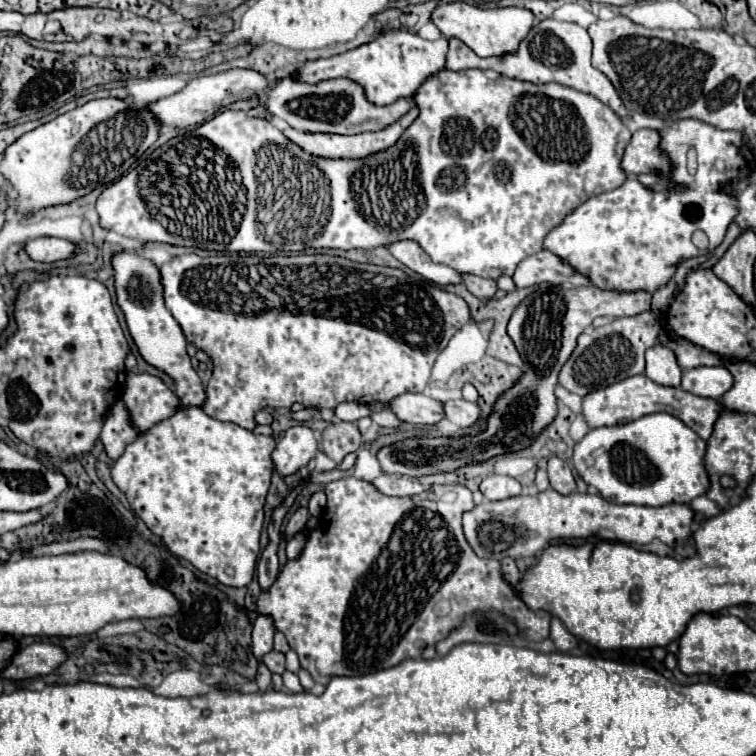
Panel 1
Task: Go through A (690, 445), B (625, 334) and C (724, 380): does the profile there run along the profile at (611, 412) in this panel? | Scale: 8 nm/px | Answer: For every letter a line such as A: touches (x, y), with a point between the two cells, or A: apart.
A: touches (653, 413)
B: touches (612, 383)
C: touches (699, 395)

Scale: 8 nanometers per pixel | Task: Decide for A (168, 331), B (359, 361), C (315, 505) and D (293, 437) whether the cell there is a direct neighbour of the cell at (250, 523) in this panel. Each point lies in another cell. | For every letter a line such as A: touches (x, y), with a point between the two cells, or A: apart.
A: touches (192, 405)
B: touches (225, 421)
C: apart
D: touches (271, 457)

